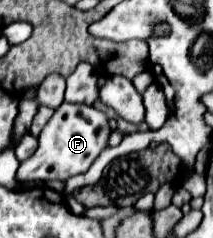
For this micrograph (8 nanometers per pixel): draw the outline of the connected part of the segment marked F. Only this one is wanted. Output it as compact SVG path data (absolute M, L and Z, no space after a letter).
M61 103L61 107L55 109L49 123L39 133L39 149L27 159L19 163L17 169L17 183L29 183L29 181L67 181L73 175L79 175L89 169L93 159L105 149L107 137L111 129L107 123L107 117L89 105L75 105L75 103Z

